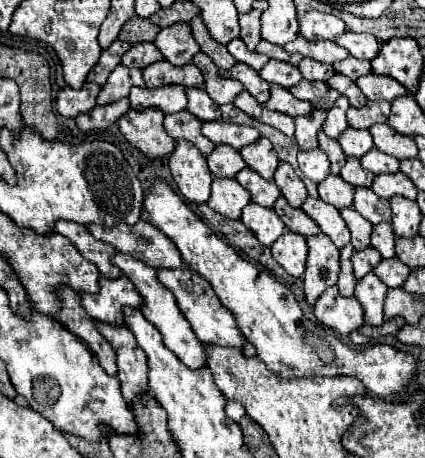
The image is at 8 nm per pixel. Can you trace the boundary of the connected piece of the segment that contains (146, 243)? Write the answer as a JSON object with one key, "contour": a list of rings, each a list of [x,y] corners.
{"contour":[[[139,221],[135,225],[121,223],[111,229],[105,229],[103,225],[89,225],[87,229],[89,233],[93,233],[95,239],[113,245],[119,253],[129,253],[133,257],[139,257],[149,267],[155,269],[187,267],[175,243],[147,221]]]}

